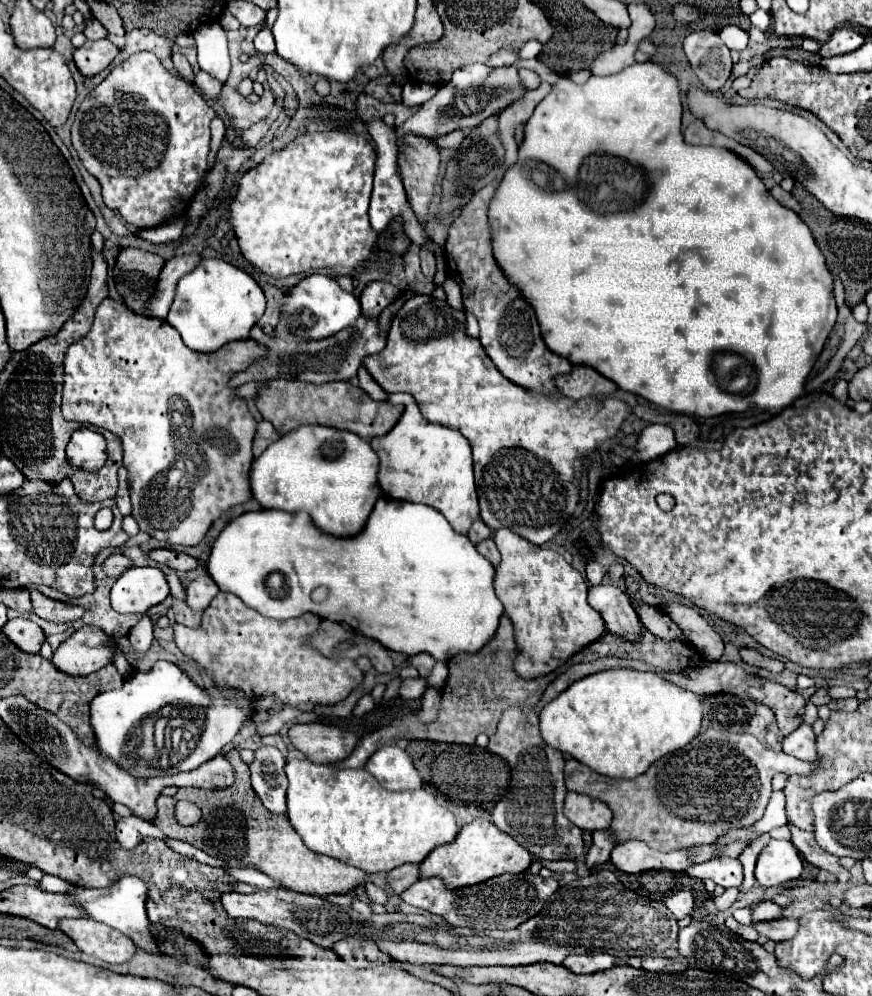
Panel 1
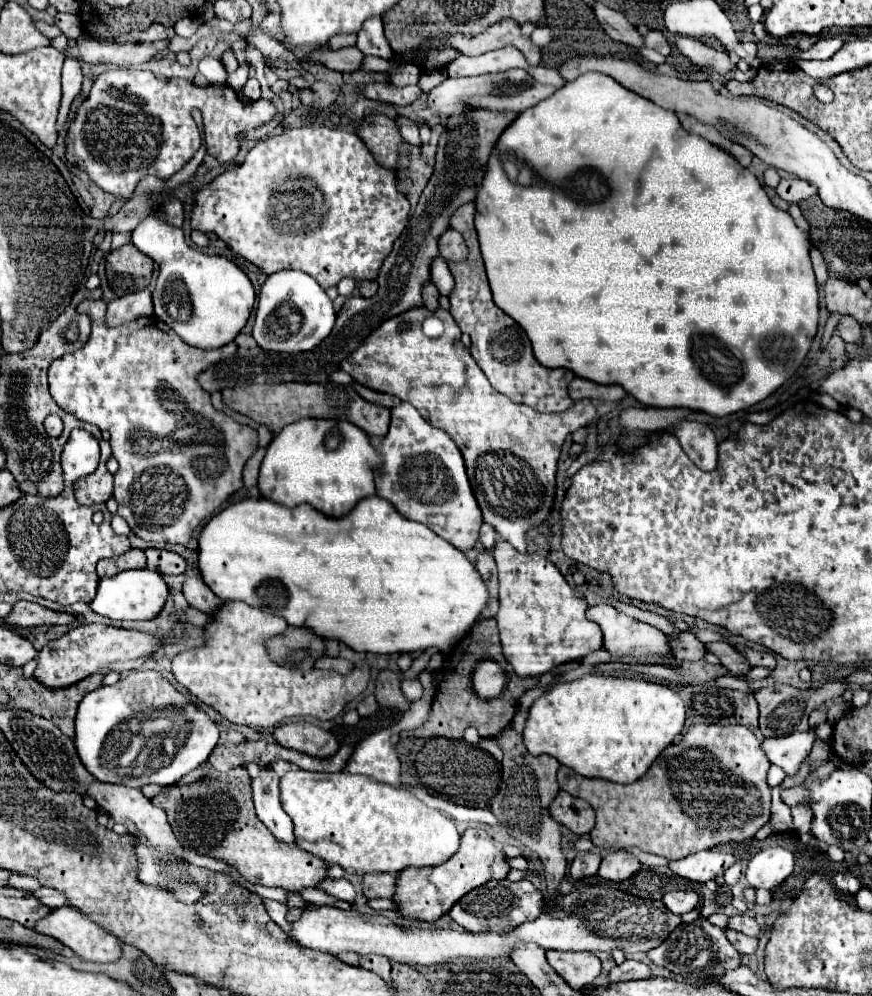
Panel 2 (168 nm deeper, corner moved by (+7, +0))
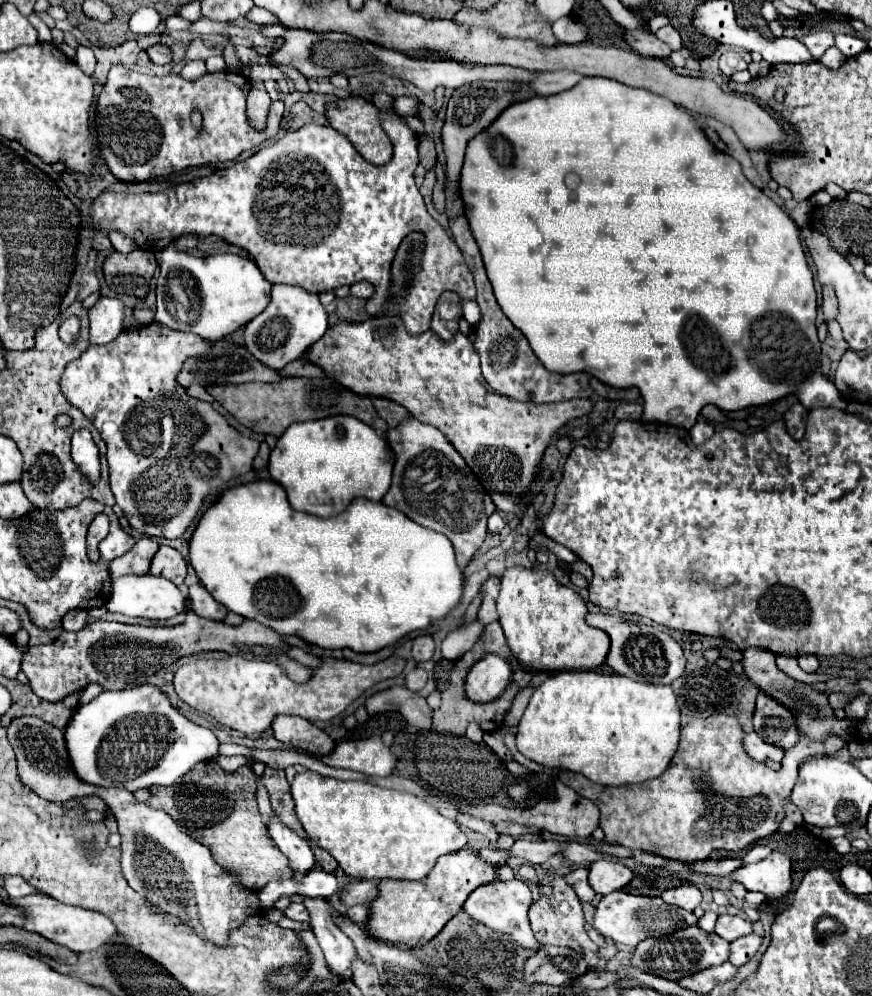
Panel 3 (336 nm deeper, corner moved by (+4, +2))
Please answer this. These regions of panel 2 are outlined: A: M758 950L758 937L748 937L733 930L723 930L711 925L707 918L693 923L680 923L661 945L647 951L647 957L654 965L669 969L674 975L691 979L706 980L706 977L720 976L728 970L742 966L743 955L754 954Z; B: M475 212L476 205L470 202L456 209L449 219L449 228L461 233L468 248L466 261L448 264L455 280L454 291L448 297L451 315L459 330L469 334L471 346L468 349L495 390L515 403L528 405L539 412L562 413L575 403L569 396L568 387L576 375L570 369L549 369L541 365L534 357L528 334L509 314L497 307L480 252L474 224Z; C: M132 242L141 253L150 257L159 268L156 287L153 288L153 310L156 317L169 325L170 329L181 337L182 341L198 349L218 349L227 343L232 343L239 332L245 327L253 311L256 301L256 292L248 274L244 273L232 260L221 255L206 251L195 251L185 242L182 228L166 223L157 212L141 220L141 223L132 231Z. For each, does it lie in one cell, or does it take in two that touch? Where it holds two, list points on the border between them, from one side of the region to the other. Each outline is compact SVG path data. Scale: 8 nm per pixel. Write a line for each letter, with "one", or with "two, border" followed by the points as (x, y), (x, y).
A: two, border (726, 930), (726, 939), (741, 956)
B: one
C: one

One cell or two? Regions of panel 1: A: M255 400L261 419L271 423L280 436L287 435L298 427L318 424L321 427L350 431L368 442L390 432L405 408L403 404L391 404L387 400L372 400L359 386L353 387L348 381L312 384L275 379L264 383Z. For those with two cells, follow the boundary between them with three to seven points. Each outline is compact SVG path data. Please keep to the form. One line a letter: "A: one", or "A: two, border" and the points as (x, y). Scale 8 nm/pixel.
A: one

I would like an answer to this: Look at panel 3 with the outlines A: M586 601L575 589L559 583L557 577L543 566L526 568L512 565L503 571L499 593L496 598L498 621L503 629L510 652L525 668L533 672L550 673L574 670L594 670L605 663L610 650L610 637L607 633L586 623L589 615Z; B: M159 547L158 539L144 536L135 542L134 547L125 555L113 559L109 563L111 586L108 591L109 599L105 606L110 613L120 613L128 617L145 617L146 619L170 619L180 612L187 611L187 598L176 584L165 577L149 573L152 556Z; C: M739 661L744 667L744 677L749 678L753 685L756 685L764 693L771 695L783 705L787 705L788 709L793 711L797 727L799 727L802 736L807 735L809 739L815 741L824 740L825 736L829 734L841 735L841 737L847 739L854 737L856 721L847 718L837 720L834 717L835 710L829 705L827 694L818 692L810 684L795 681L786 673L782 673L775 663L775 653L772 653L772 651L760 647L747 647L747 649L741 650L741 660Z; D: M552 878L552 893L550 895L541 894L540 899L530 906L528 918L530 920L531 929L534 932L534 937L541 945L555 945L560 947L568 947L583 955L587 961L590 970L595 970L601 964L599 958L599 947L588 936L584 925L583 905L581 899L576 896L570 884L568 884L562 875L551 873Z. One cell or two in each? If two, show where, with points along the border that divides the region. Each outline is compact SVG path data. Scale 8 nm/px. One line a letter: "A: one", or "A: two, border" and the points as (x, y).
A: one
B: two, border (148, 573), (129, 573), (111, 579)
C: one
D: one

